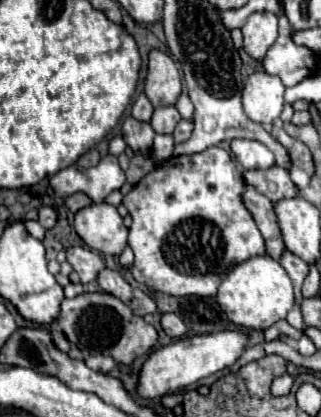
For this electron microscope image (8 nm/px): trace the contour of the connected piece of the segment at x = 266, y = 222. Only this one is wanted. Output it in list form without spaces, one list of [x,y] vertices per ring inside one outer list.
[[[246,187],[244,205],[250,209],[250,213],[266,241],[266,253],[278,261],[282,257],[282,253],[286,251],[286,245],[282,241],[282,233],[280,233],[280,227],[276,221],[274,203],[268,197],[260,195],[254,187]]]

